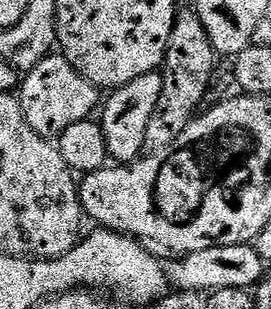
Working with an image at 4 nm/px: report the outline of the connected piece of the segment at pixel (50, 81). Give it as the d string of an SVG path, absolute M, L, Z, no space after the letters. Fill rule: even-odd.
M58 53L44 55L21 76L18 81L16 98L27 125L39 133L51 134L59 125L85 120L91 116L91 109L97 108L97 86L90 84L77 69L73 68L65 58Z

